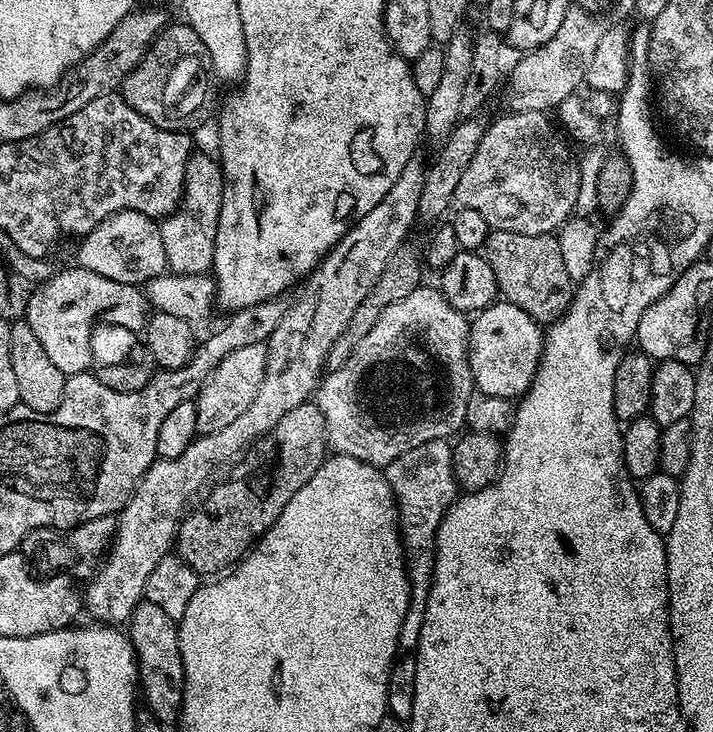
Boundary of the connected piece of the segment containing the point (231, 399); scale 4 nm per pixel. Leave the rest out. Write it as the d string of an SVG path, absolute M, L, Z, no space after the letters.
M251 344L234 350L234 354L218 362L218 366L208 374L202 390L194 398L197 408L197 433L213 432L222 430L222 426L230 426L230 422L234 422L234 418L238 418L242 410L246 410L250 402L254 402L258 388L262 386L267 357L268 350L264 344Z

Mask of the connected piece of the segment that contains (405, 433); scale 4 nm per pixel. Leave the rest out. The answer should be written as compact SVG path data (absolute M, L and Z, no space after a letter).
M419 286L412 293L408 294L406 298L402 298L401 301L394 302L385 308L380 308L378 314L380 314L380 317L373 322L372 329L357 342L356 349L345 358L344 364L338 365L332 373L329 371L321 379L314 393L314 403L322 410L322 418L326 422L328 443L337 453L350 458L358 458L367 464L386 466L390 462L394 462L394 458L406 454L406 450L414 450L431 440L455 437L465 427L466 402L470 402L472 397L474 381L472 371L470 370L470 362L468 361L469 321L466 319L465 313L459 312L440 293L439 287L432 286L432 288L426 288L426 286Z

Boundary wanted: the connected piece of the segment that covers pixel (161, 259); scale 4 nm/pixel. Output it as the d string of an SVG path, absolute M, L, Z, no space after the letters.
M122 210L102 220L79 242L76 256L83 271L94 270L102 278L122 282L126 286L144 286L155 276L165 275L168 268L166 246L162 246L160 224L155 219L134 210Z

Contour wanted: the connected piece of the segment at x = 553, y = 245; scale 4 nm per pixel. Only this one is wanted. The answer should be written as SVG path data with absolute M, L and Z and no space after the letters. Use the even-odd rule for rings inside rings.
M492 230L482 247L482 255L490 270L494 270L499 295L507 303L526 310L533 320L548 326L568 311L574 295L574 280L572 284L563 247L565 245L552 234L514 234Z

